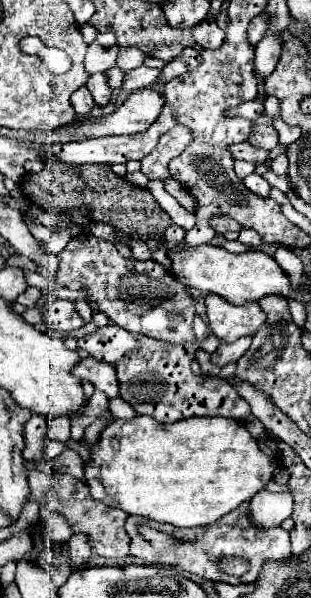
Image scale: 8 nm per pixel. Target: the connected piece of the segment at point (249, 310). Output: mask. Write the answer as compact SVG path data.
M206 294L204 302L208 326L222 344L234 342L242 336L254 336L266 322L266 314L262 312L258 302L234 306L228 300L222 300L222 296L214 294Z

